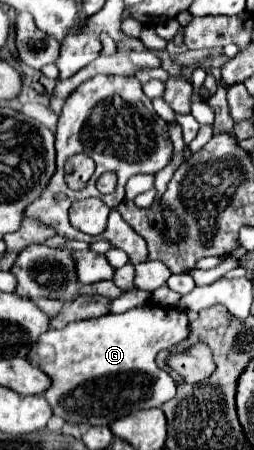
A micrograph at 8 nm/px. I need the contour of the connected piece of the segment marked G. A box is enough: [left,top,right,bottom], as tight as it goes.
[29,304,189,426]

